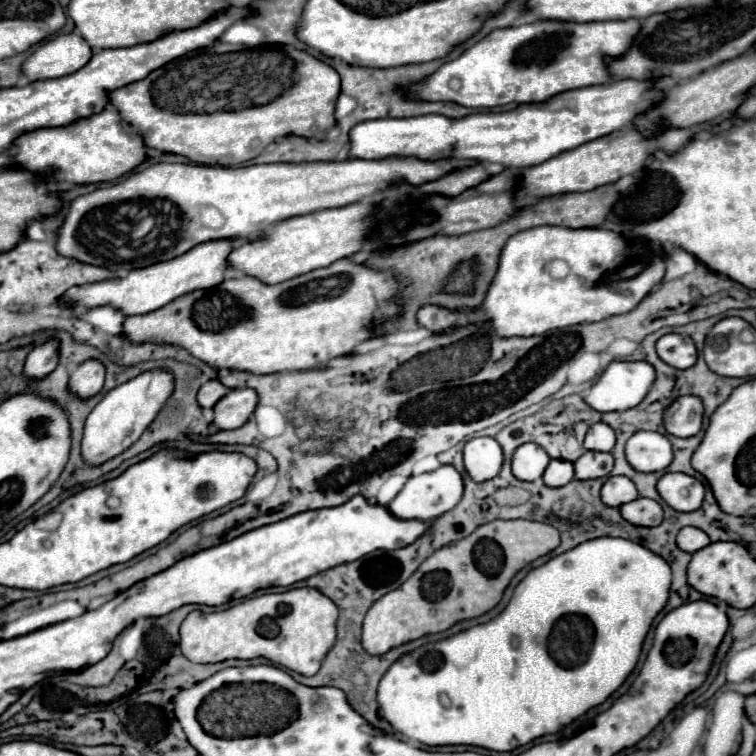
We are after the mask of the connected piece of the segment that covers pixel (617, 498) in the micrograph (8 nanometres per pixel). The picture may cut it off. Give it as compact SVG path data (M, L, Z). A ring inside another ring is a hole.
M608 477L606 483L602 485L600 497L602 497L604 505L618 509L624 503L634 501L638 497L638 491L628 477Z

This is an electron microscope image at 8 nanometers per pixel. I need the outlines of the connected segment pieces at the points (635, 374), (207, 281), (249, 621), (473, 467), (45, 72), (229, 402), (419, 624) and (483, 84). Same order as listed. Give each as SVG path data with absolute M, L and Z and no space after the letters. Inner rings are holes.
M612 361L588 393L584 393L584 401L600 413L636 407L646 397L654 377L654 367L650 363Z
M218 239L218 243L200 243L198 247L190 249L186 255L180 255L170 261L162 261L144 269L134 269L130 271L128 277L120 281L114 279L114 281L84 285L84 287L72 287L66 293L66 299L72 301L74 313L84 313L94 307L112 305L120 309L124 315L144 315L154 309L160 309L162 305L174 301L184 293L190 293L194 289L210 289L222 283L224 273L230 265L226 263L226 255L230 255L230 247L234 247L234 243L232 241L226 243L226 239Z
M300 587L300 589L290 589L286 593L266 593L260 597L252 597L246 599L226 611L218 611L218 613L200 613L200 611L192 611L180 625L180 649L184 653L186 659L190 659L192 663L218 663L224 659L254 659L254 657L266 657L276 665L282 665L286 669L292 669L300 675L316 675L322 659L326 657L326 653L332 649L334 641L336 641L336 619L338 619L338 607L326 597L322 595L318 589L312 587ZM280 603L290 605L290 613L284 617L276 615L276 607ZM264 617L274 619L274 623L262 623Z
M474 437L464 445L464 467L478 483L496 477L502 459L502 449L492 437Z
M74 31L42 43L26 59L22 71L28 81L64 77L82 69L90 61L90 55L92 47L82 39L82 35Z
M232 389L214 405L214 425L218 429L238 429L254 413L258 393L254 389Z
M496 519L480 525L466 539L434 551L402 587L382 595L368 609L362 625L362 647L370 655L384 655L408 641L480 617L500 603L504 589L522 567L556 549L558 543L558 531L546 523Z
M538 19L532 23L524 23L520 27L496 29L486 35L480 43L464 51L458 59L444 63L434 75L424 79L418 85L410 87L410 95L426 101L454 101L464 107L476 109L492 109L506 103L544 103L546 99L588 85L602 85L610 81L606 75L606 55L622 55L626 47L630 47L630 39L634 39L634 31L638 31L638 19L628 21L590 21L590 23L574 23L574 21L552 21Z

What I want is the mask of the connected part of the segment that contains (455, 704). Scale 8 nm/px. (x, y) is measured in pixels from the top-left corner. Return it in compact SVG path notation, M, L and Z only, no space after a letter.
M600 537L586 543L580 543L578 547L552 557L548 563L532 569L514 589L514 595L506 609L492 621L484 625L474 625L466 631L460 631L458 635L452 635L444 641L428 643L418 647L416 651L400 657L392 663L392 667L384 673L378 685L378 703L380 703L380 715L402 735L408 739L420 741L424 745L476 745L492 751L512 751L520 745L526 745L542 735L552 735L562 731L566 725L570 725L574 719L588 713L592 707L604 703L632 673L632 669L638 663L644 637L654 621L654 617L664 609L668 603L668 591L670 591L670 565L664 559L658 559L652 551L646 551L644 545L632 543L628 539L614 539L614 537Z

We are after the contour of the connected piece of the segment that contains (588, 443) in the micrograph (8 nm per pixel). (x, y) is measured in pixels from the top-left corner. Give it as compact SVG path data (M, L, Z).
M594 423L584 439L584 447L588 451L608 453L614 447L614 431L606 423Z

